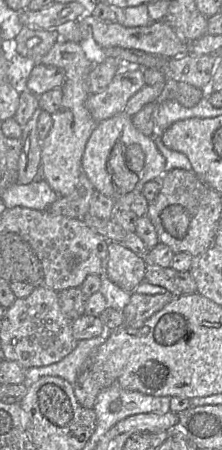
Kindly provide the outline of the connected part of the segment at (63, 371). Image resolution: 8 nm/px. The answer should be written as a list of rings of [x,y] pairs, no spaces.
[[[105,331],[98,337],[80,340],[76,348],[61,361],[49,366],[25,369],[25,381],[23,384],[29,386],[41,377],[55,376],[73,385],[81,371],[85,368],[87,361],[96,349],[106,341],[108,336],[109,331]]]

